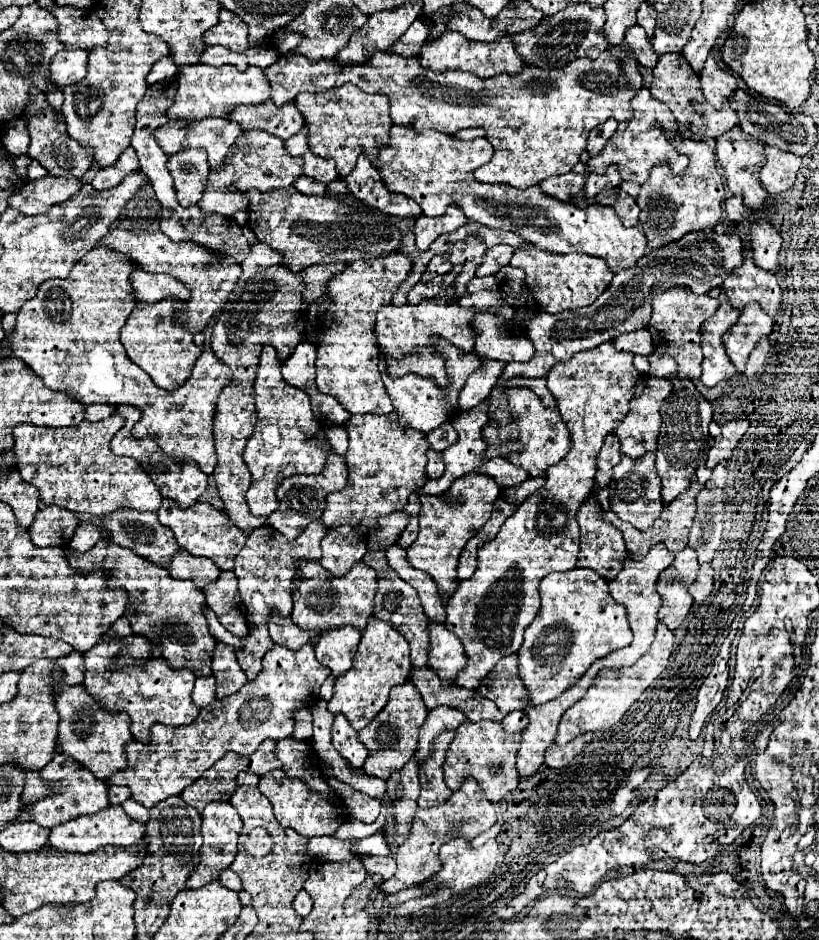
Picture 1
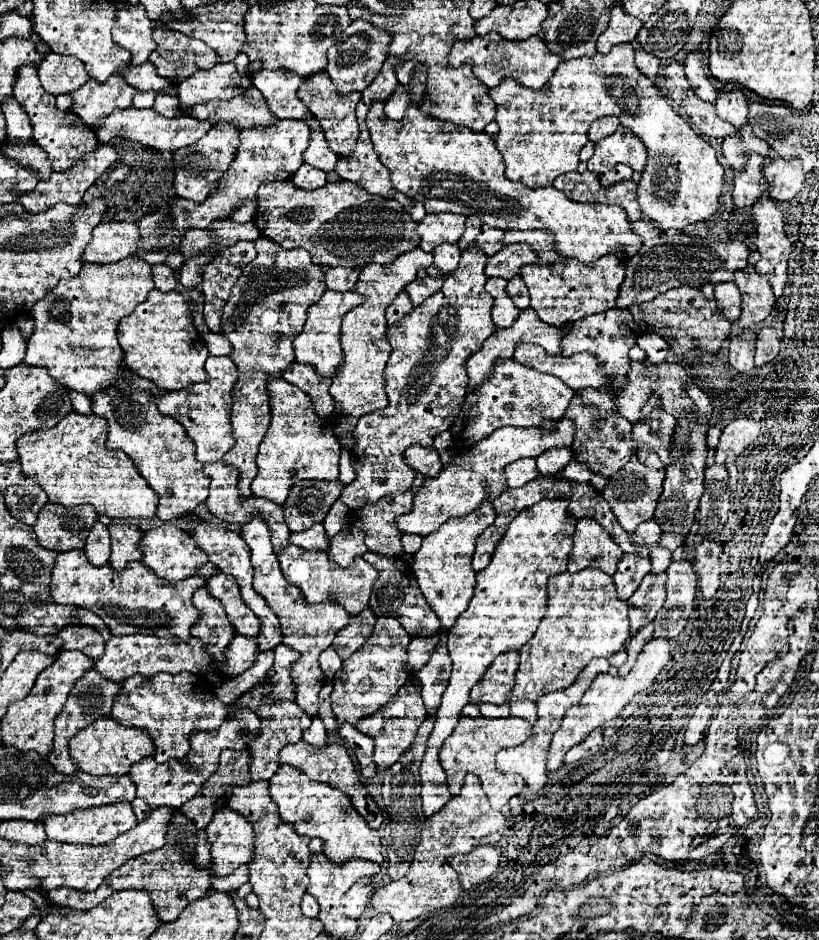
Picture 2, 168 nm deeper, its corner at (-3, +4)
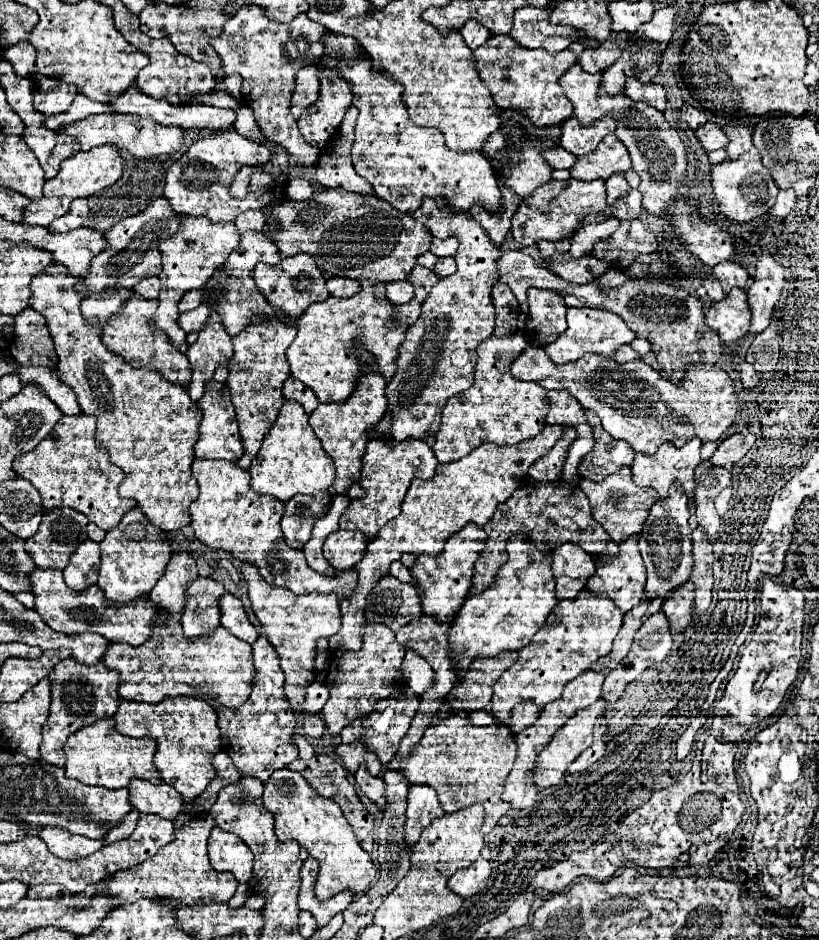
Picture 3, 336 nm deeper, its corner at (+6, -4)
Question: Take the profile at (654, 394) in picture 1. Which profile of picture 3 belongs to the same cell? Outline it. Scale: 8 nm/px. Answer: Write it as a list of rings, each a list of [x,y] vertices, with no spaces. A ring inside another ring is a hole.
[[[698,438],[690,440],[686,446],[676,448],[664,442],[656,454],[636,454],[632,464],[632,478],[638,486],[652,486],[660,498],[666,498],[670,484],[678,482],[684,486],[686,494],[694,494],[694,468],[700,464]]]

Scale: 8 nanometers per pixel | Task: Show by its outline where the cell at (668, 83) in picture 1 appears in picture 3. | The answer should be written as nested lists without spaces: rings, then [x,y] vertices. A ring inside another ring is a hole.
[[[714,122],[700,126],[694,134],[696,134],[700,146],[706,148],[708,152],[712,152],[712,150],[722,150],[722,148],[726,148],[726,144],[728,144],[728,136],[726,136],[726,134],[722,132],[722,128],[720,128],[718,124],[714,124]]]

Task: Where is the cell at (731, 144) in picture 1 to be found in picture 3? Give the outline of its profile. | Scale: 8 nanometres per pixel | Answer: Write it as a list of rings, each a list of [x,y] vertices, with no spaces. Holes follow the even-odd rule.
[[[762,252],[756,262],[756,272],[748,288],[748,302],[752,308],[752,326],[748,334],[762,332],[770,318],[774,304],[778,302],[784,288],[784,267],[776,256]]]

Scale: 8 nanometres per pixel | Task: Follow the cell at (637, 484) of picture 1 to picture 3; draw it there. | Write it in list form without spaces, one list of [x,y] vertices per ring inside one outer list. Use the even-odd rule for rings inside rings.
[[[624,466],[618,472],[610,474],[602,482],[582,480],[580,490],[590,500],[592,516],[604,526],[604,530],[610,534],[610,538],[618,544],[622,542],[622,538],[630,538],[630,536],[642,532],[642,522],[646,520],[652,504],[658,500],[658,492],[654,488],[640,488],[638,484],[634,484],[628,466]]]

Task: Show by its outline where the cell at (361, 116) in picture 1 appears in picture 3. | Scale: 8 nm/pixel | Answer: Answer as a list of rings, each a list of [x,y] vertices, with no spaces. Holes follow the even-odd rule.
[[[314,64],[302,68],[296,74],[296,88],[292,92],[292,106],[290,114],[298,120],[306,110],[316,102],[316,70]]]

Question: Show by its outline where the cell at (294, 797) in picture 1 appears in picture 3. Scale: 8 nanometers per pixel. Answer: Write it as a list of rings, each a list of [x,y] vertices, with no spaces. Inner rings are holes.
[[[288,768],[276,770],[268,782],[264,784],[262,802],[266,810],[274,814],[276,822],[276,836],[286,840],[296,840],[300,846],[308,850],[310,856],[320,860],[320,878],[316,880],[316,896],[320,900],[328,900],[330,896],[352,888],[354,892],[362,892],[372,886],[376,880],[376,866],[370,860],[370,854],[362,850],[360,842],[352,826],[346,822],[342,810],[334,800],[322,798],[302,774],[292,772]]]

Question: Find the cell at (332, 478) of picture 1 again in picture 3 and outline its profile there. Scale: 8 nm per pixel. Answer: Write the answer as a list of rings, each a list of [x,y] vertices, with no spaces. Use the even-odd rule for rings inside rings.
[[[296,494],[286,502],[286,514],[282,516],[280,526],[290,548],[302,548],[310,540],[312,526],[324,516],[326,502],[332,502],[328,494],[320,494],[318,498]]]

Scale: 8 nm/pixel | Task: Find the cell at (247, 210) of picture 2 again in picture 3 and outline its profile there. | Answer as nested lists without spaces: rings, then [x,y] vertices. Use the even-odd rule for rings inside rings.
[[[224,130],[194,142],[180,160],[176,160],[166,172],[164,196],[172,204],[174,212],[188,216],[208,216],[212,222],[230,224],[238,218],[238,214],[246,210],[260,210],[268,202],[274,200],[274,184],[268,174],[254,174],[250,180],[250,192],[244,200],[234,200],[228,194],[230,182],[240,166],[256,166],[272,160],[272,154],[266,146],[258,146],[248,138],[240,136],[236,130]]]

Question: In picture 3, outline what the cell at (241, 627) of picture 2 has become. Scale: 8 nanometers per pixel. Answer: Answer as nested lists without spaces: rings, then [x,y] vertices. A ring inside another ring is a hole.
[[[224,594],[222,598],[220,598],[220,614],[222,614],[222,618],[220,618],[220,624],[230,632],[230,634],[234,634],[236,638],[240,638],[240,640],[246,640],[246,642],[256,642],[256,638],[258,638],[258,632],[256,632],[256,628],[252,626],[252,622],[248,620],[248,614],[246,614],[246,610],[244,610],[244,606],[242,606],[242,602],[238,600],[238,598],[234,598],[232,594]]]

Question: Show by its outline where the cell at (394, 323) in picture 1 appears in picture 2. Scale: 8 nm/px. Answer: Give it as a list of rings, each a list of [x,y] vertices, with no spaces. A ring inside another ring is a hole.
[[[471,246],[461,254],[459,266],[445,278],[439,292],[423,300],[415,310],[399,322],[399,326],[387,328],[387,340],[393,346],[391,358],[387,362],[385,370],[385,390],[389,392],[389,406],[383,410],[377,410],[373,414],[367,414],[365,418],[359,418],[359,424],[355,428],[355,440],[357,446],[351,452],[351,462],[355,466],[357,478],[353,484],[343,488],[341,502],[347,504],[351,510],[357,510],[357,506],[365,506],[371,502],[377,502],[379,498],[387,494],[395,494],[399,490],[409,490],[415,480],[415,472],[403,462],[403,450],[411,444],[433,444],[433,438],[445,430],[451,428],[455,418],[459,416],[461,402],[467,394],[467,360],[481,350],[483,342],[495,332],[491,310],[493,310],[493,298],[485,292],[485,266],[487,256],[481,248]]]

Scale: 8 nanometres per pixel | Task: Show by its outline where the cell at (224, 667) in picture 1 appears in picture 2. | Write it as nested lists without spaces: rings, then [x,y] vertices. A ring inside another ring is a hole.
[[[203,586],[193,594],[193,606],[201,612],[201,616],[191,626],[191,634],[205,642],[209,654],[217,662],[223,662],[223,650],[235,636],[235,630],[221,602],[209,594],[207,586]]]

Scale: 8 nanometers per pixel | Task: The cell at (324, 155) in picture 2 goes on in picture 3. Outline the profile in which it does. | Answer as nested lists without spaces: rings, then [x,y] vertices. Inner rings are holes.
[[[250,4],[242,6],[226,22],[222,36],[210,42],[224,62],[224,72],[236,72],[242,76],[244,104],[254,110],[262,134],[268,140],[284,146],[290,156],[302,166],[314,166],[314,162],[318,162],[320,150],[316,146],[310,146],[302,138],[296,120],[290,116],[290,98],[294,90],[296,72],[322,58],[326,48],[322,38],[326,38],[326,32],[328,30],[324,26],[312,22],[304,12],[298,14],[292,22],[282,24],[268,18],[266,10],[262,10],[260,6]]]

